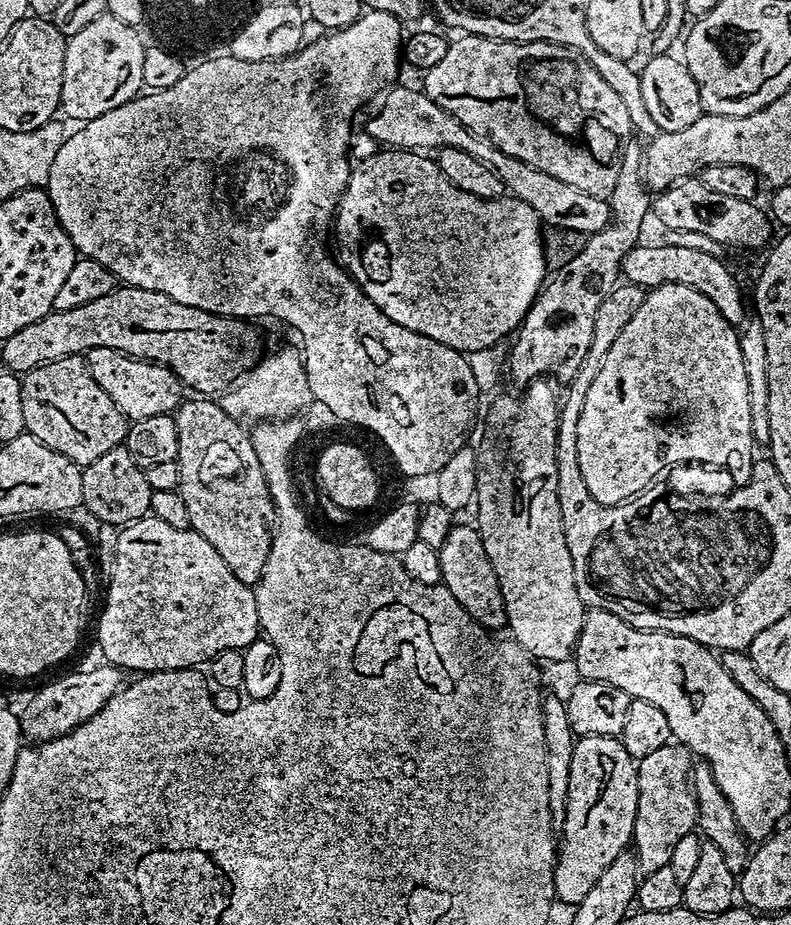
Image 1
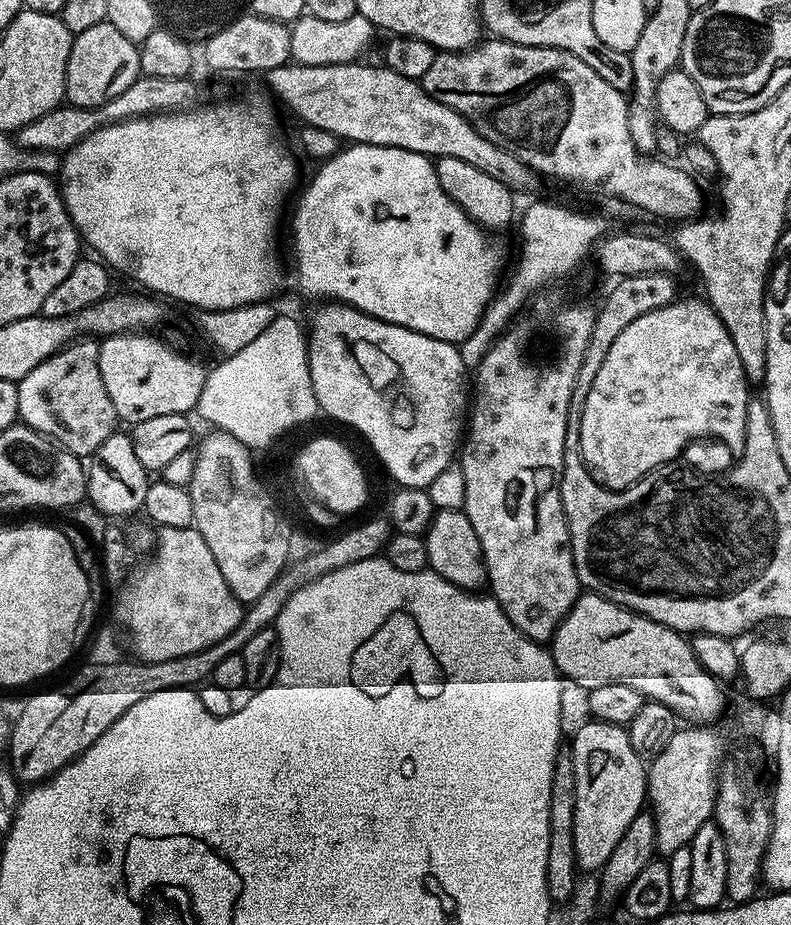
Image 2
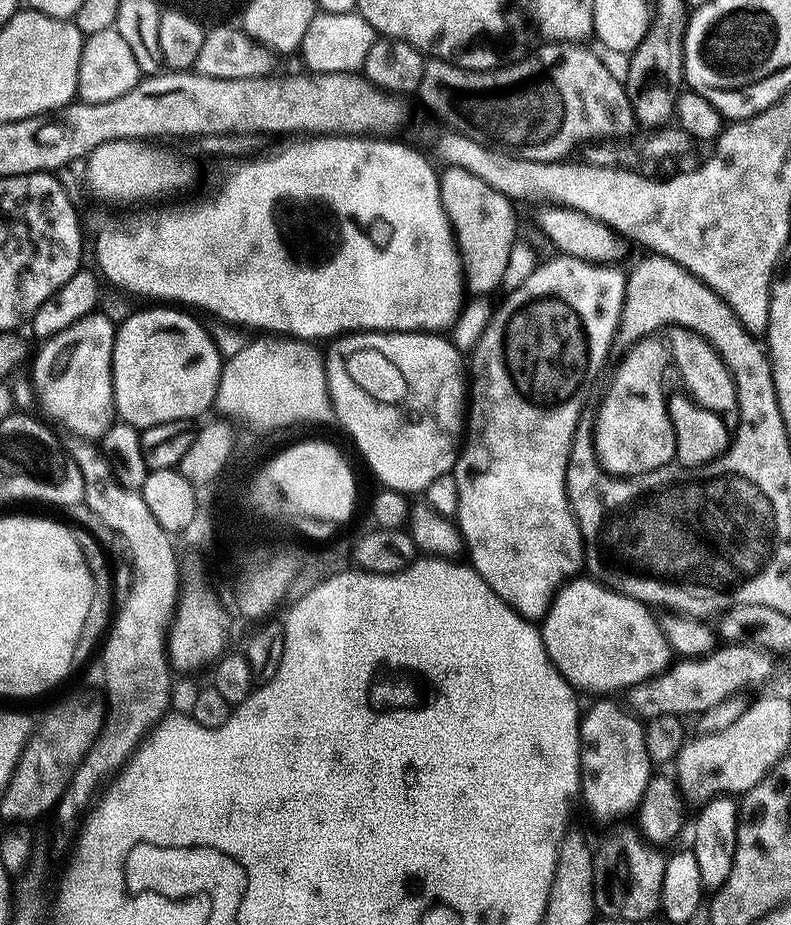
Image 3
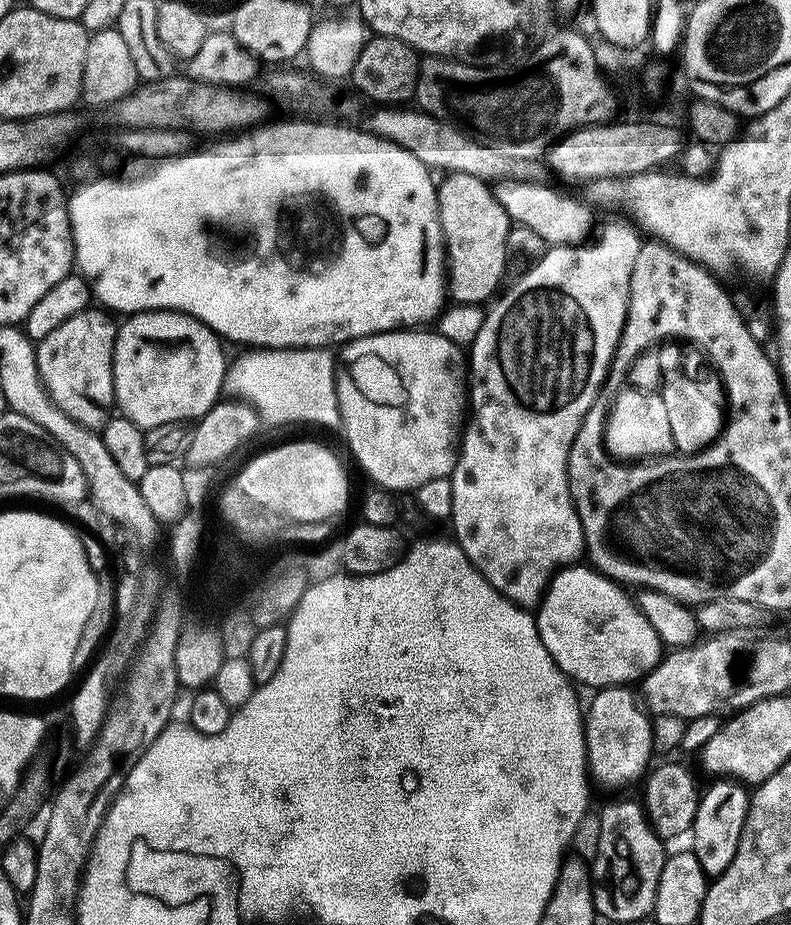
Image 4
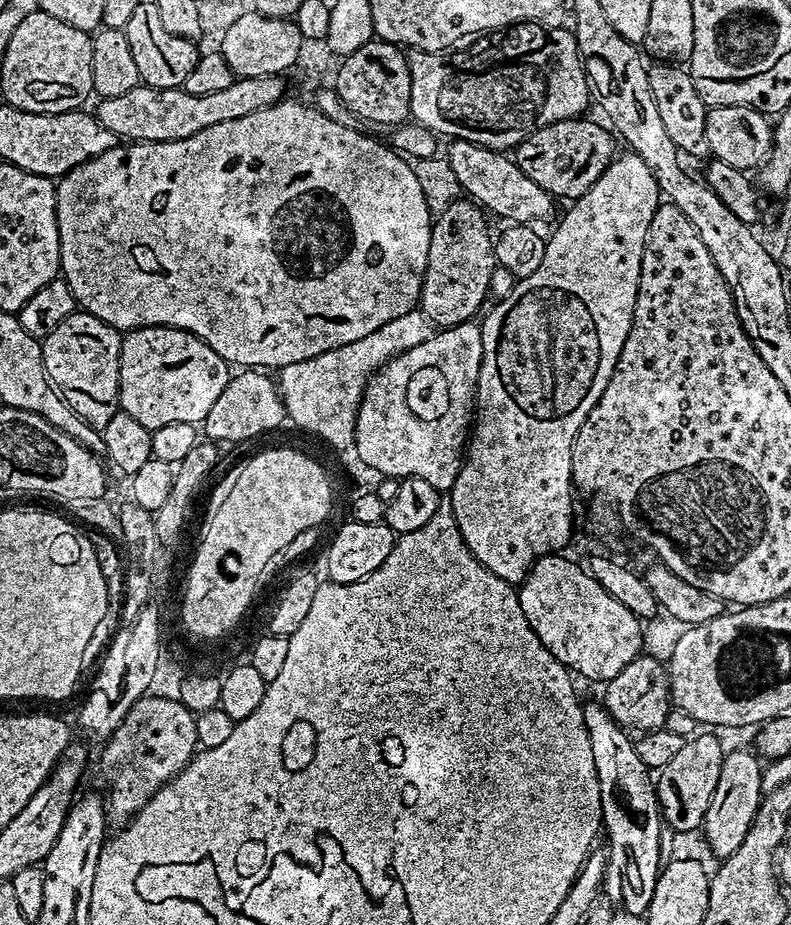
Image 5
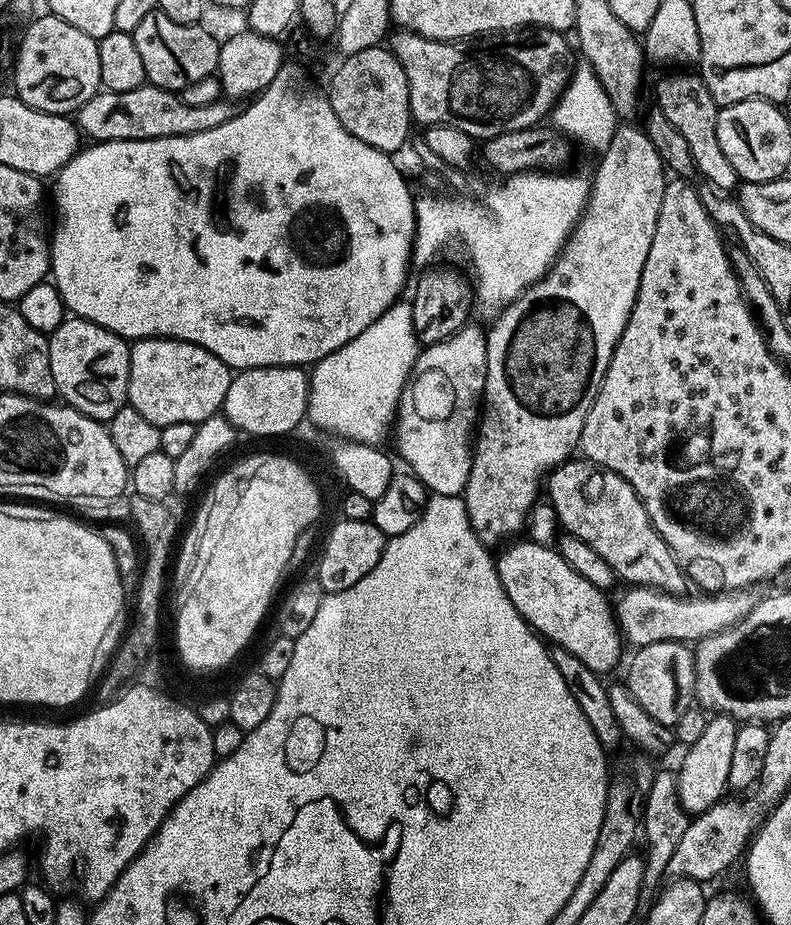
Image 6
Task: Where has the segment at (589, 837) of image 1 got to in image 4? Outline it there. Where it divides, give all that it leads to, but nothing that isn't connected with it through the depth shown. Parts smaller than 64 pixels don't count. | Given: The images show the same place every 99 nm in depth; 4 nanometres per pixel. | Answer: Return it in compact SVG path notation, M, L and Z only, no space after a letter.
M616 684L613 688L599 689L589 704L587 701L584 747L588 750L588 771L595 779L597 776L600 780L634 780L649 771L648 759L654 756L653 717L632 690L623 684Z

